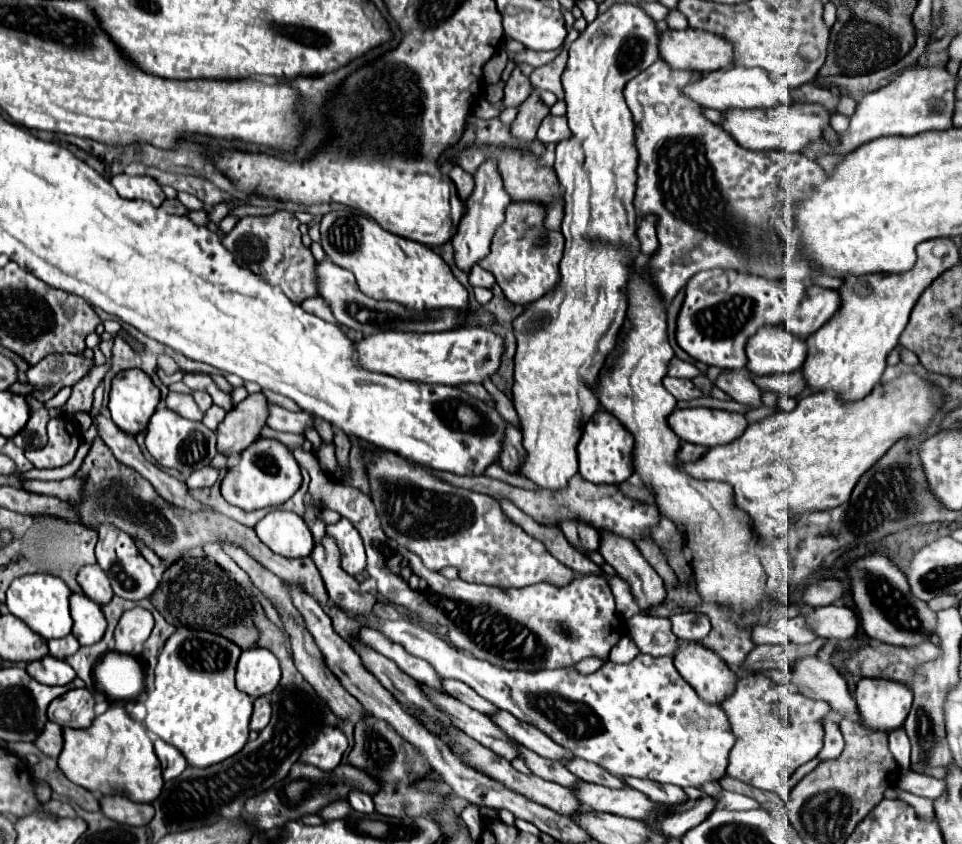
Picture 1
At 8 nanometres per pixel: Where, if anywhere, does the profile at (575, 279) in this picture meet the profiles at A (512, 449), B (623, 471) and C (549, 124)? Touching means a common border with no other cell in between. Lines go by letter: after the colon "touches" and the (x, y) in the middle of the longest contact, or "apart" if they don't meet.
A: touches (523, 449)
B: touches (580, 439)
C: touches (568, 128)

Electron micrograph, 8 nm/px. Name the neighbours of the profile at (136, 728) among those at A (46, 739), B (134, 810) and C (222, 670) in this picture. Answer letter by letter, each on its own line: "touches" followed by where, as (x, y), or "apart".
A: touches (62, 744)
B: touches (126, 796)
C: touches (146, 729)

